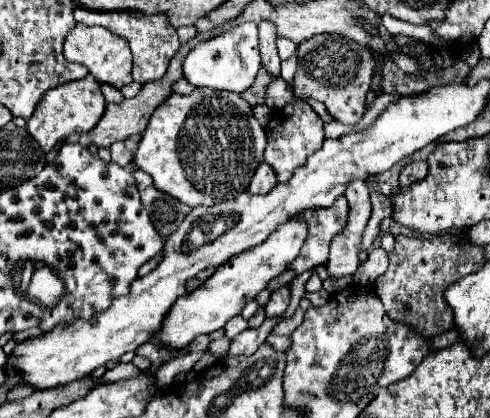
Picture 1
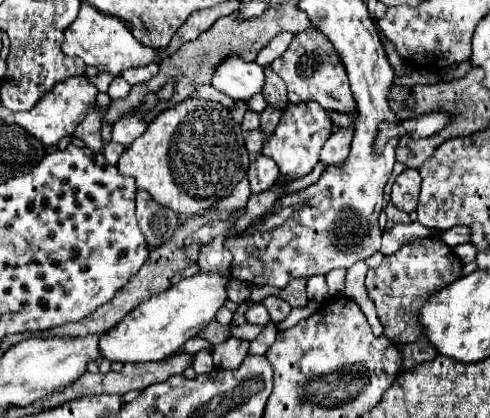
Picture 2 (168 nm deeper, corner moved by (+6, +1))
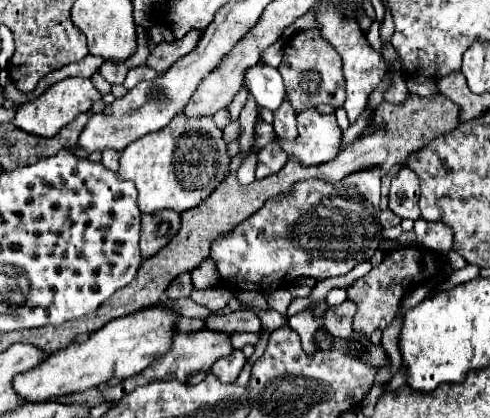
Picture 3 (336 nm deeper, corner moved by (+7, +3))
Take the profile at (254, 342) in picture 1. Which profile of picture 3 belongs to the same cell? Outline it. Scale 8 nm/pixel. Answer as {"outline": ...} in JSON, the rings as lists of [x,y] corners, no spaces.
{"outline":[[[236,349],[236,353],[232,353],[232,355],[228,355],[228,357],[222,357],[222,359],[218,359],[218,361],[212,365],[210,373],[212,373],[212,375],[216,375],[222,383],[234,383],[234,381],[236,381],[236,377],[240,375],[240,371],[242,371],[244,363],[246,363],[244,353],[242,353],[240,349]]]}

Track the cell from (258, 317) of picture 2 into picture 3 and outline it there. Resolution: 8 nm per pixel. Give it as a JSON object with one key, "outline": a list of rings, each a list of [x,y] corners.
{"outline":[[[240,309],[228,315],[210,315],[204,319],[204,327],[210,331],[224,331],[224,333],[242,333],[242,331],[252,331],[260,333],[260,319],[254,311],[250,309]]]}

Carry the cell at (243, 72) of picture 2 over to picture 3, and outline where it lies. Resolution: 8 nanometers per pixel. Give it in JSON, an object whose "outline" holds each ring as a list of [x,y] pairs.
{"outline":[[[254,65],[246,71],[244,83],[250,87],[250,93],[256,97],[258,105],[270,111],[276,111],[286,99],[284,81],[276,67]]]}

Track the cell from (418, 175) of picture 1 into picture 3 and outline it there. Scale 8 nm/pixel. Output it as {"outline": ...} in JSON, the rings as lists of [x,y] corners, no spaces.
{"outline":[[[402,167],[390,185],[390,209],[402,219],[420,219],[420,185],[412,169]]]}

